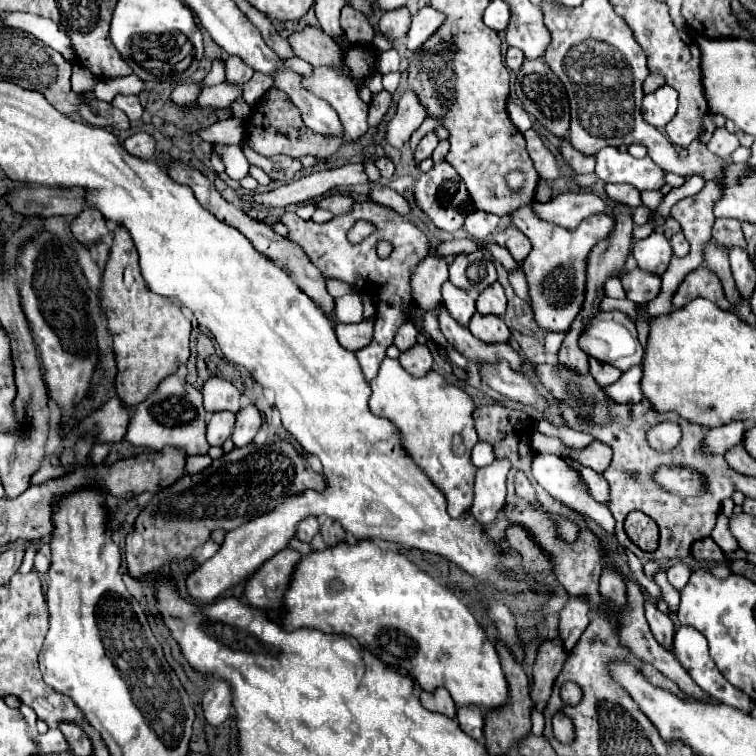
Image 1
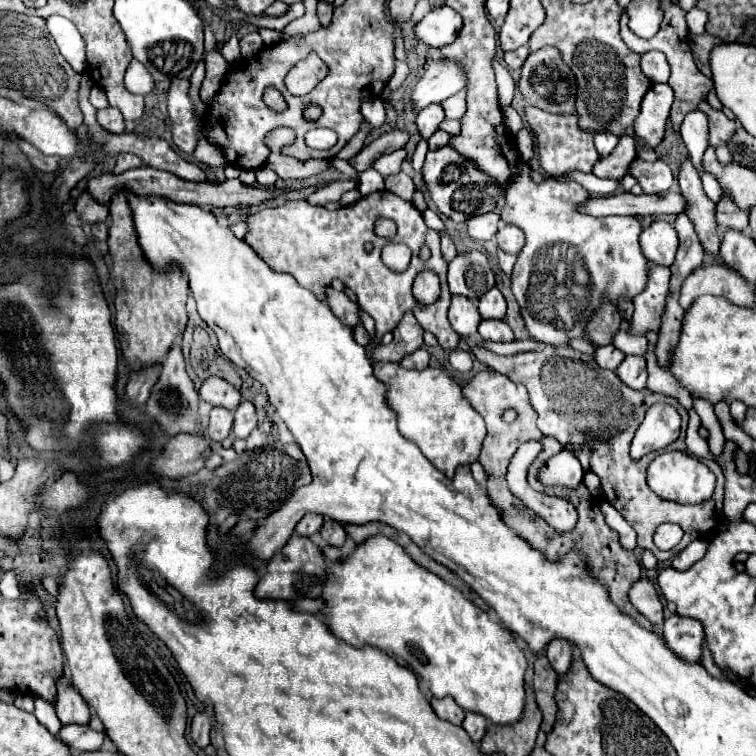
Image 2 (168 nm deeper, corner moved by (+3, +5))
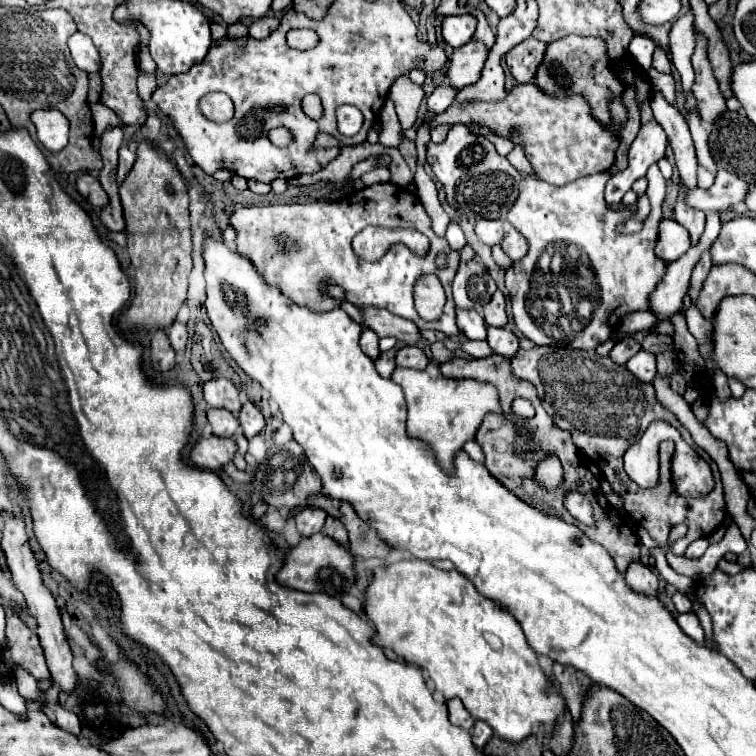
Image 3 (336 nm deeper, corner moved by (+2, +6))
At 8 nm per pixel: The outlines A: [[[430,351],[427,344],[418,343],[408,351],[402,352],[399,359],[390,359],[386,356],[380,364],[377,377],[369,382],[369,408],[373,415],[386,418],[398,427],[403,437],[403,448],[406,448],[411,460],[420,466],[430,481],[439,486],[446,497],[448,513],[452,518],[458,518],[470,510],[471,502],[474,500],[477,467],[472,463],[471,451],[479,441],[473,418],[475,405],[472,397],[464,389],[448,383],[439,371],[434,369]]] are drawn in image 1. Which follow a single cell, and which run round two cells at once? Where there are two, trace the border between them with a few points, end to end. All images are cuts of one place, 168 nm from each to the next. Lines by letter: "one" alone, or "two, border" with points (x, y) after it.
A: two, border (397, 359), (413, 376), (423, 376), (433, 369)

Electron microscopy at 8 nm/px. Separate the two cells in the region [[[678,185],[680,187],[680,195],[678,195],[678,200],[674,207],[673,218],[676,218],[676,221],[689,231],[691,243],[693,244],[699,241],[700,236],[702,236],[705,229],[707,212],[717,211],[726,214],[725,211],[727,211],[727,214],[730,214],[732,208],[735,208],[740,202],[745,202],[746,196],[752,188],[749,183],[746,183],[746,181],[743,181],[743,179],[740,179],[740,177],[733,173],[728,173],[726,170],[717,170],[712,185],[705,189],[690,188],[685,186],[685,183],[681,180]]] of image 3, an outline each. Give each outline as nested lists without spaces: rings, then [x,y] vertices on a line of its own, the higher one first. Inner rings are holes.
[[[717,170],[714,181],[708,188],[701,189],[692,187],[685,202],[694,209],[710,212],[717,211],[722,214],[731,213],[732,208],[745,202],[746,196],[752,186],[743,179],[726,170]]]
[[[681,180],[678,185],[680,187],[680,195],[678,195],[678,200],[674,207],[673,218],[676,218],[676,221],[689,231],[691,243],[695,244],[699,241],[700,236],[702,236],[705,229],[707,214],[705,211],[701,211],[701,209],[694,209],[687,205],[685,196],[687,196],[687,192],[689,192],[691,188],[685,186],[685,183]]]

